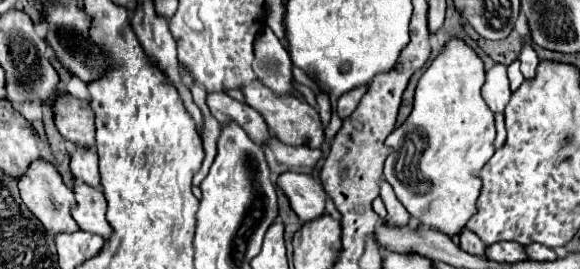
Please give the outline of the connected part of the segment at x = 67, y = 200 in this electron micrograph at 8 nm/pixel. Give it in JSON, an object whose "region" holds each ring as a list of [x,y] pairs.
{"region":[[[43,158],[31,162],[27,172],[19,178],[19,190],[21,190],[23,202],[43,222],[47,232],[59,234],[59,232],[75,232],[75,230],[79,230],[79,226],[71,218],[71,208],[75,206],[73,190],[63,184],[63,178],[61,178],[59,170],[53,166],[53,162],[43,160]]]}

